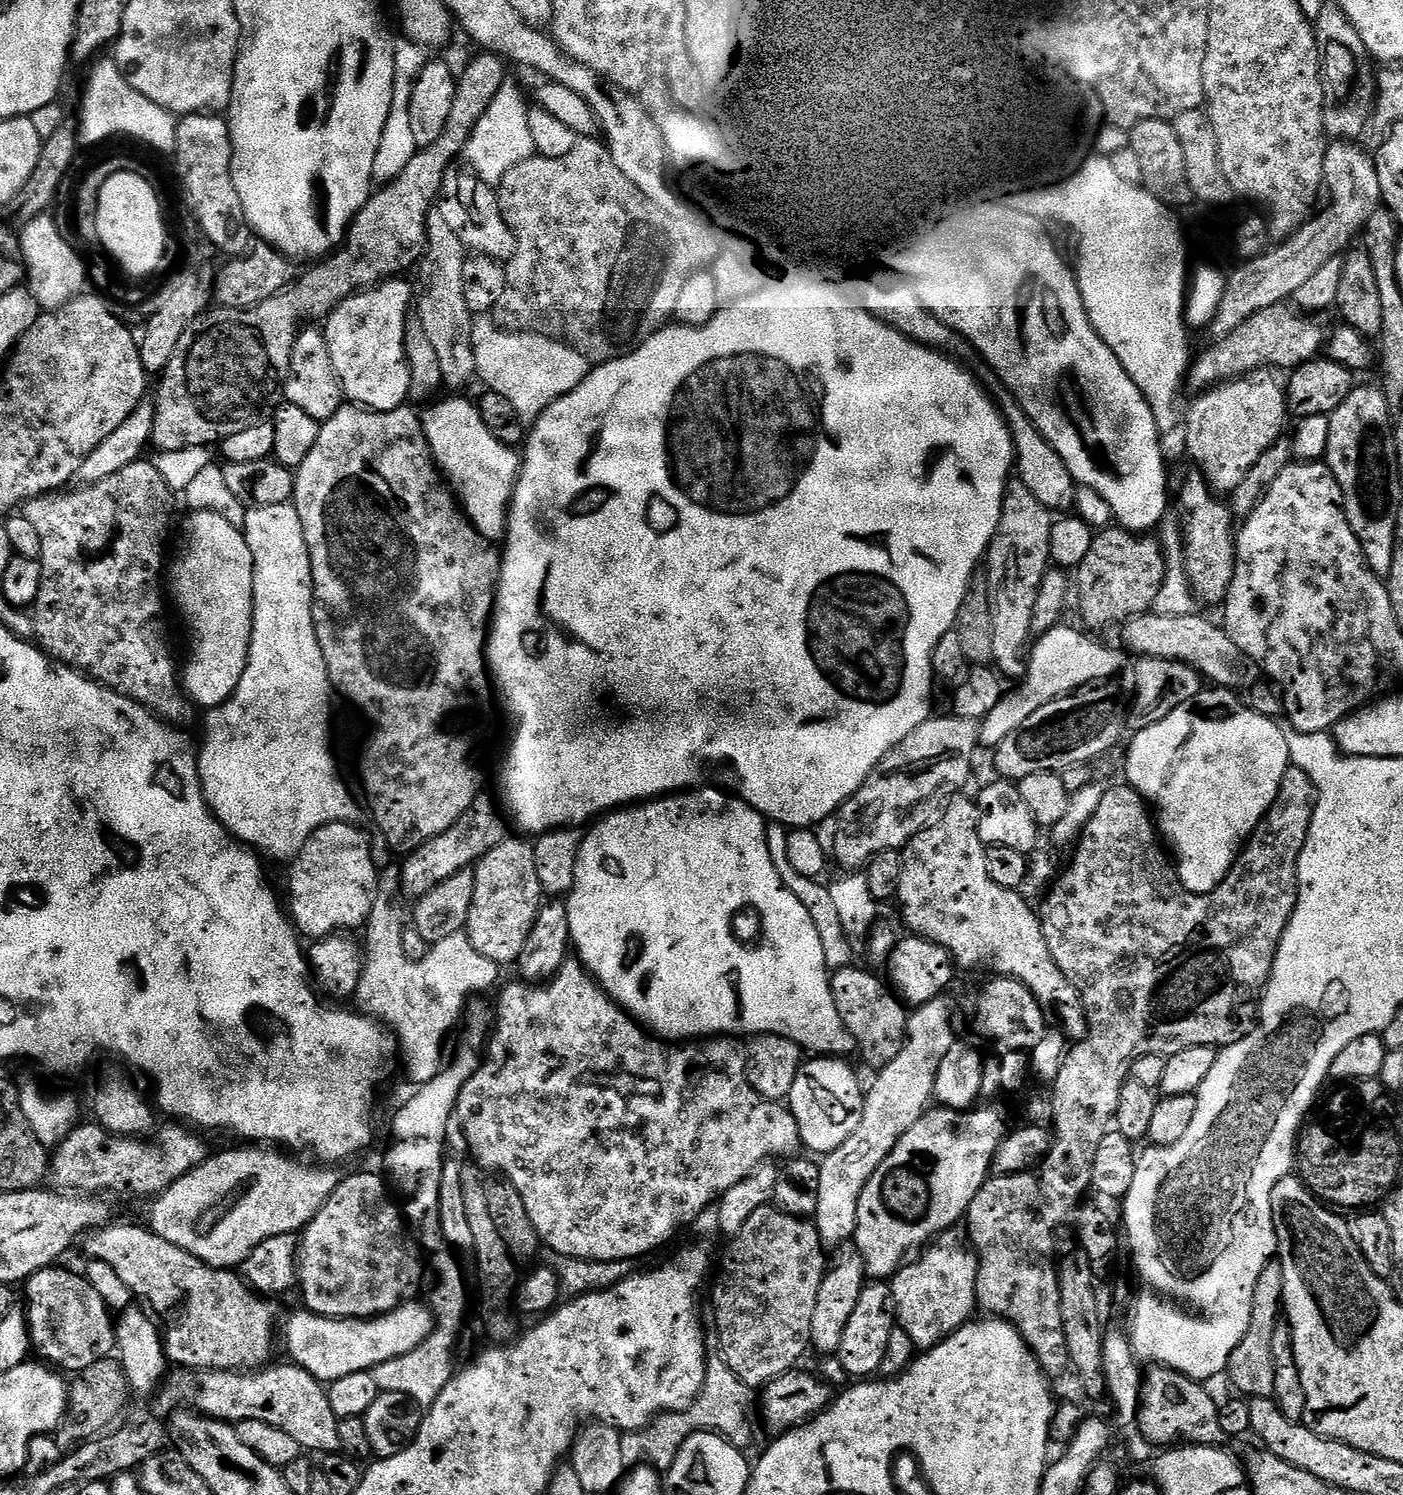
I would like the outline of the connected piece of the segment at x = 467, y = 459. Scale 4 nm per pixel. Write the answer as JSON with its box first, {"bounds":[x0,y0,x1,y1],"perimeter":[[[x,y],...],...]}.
{"bounds":[422,400,521,541],"perimeter":[[[439,400],[428,406],[433,408],[422,412],[432,459],[472,525],[488,540],[503,541],[508,530],[508,510],[516,479],[520,477],[521,457],[515,447],[498,442],[498,438],[490,434],[479,407],[473,401],[471,404],[468,400]]]}

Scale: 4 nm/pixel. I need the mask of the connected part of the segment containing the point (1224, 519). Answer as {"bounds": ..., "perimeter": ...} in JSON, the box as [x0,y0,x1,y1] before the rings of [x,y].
{"bounds":[1180,470,1236,605],"perimeter":[[[1199,470],[1184,480],[1180,488],[1180,512],[1184,537],[1185,570],[1192,586],[1192,593],[1201,605],[1223,605],[1234,578],[1236,565],[1236,533],[1232,509],[1224,504],[1219,495],[1208,487],[1204,475]]]}

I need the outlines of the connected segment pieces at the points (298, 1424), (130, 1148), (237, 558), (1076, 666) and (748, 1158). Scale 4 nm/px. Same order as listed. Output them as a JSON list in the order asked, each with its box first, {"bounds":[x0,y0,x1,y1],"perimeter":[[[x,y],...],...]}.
[{"bounds":[167,1362,339,1453],"perimeter":[[[291,1362],[283,1363],[243,1372],[180,1370],[167,1384],[174,1399],[185,1400],[192,1407],[189,1409],[210,1420],[223,1420],[233,1426],[242,1422],[262,1422],[266,1426],[274,1426],[274,1430],[282,1430],[282,1434],[290,1434],[305,1453],[339,1453],[339,1420],[334,1410],[330,1410],[325,1385],[304,1368]]]},{"bounds":[50,1122,210,1198],"perimeter":[[[89,1122],[89,1124],[81,1123],[79,1126],[73,1128],[70,1133],[63,1141],[63,1143],[56,1146],[55,1150],[50,1156],[50,1180],[56,1184],[55,1187],[60,1190],[67,1190],[72,1194],[108,1194],[104,1192],[113,1192],[116,1196],[148,1196],[147,1198],[155,1198],[170,1187],[174,1182],[178,1182],[178,1178],[182,1178],[190,1169],[196,1168],[204,1160],[207,1160],[210,1155],[210,1149],[199,1140],[197,1133],[193,1131],[191,1127],[181,1126],[179,1123],[169,1123],[169,1128],[161,1127],[159,1131],[155,1133],[154,1139],[151,1142],[145,1142],[140,1138],[133,1138],[131,1136],[115,1136],[106,1131],[101,1124],[95,1122]]]},{"bounds":[170,511,254,710],"perimeter":[[[193,511],[188,520],[188,529],[184,532],[184,545],[180,548],[180,553],[176,556],[176,561],[171,561],[170,572],[172,568],[172,596],[176,599],[176,608],[180,611],[182,619],[188,623],[188,632],[192,635],[192,649],[188,652],[188,661],[182,664],[182,687],[191,703],[196,704],[203,710],[215,710],[221,704],[225,704],[236,692],[240,684],[242,674],[248,665],[248,651],[252,641],[252,619],[254,618],[254,558],[250,554],[250,546],[246,542],[243,531],[235,528],[226,522],[226,518],[218,513]]]},{"bounds":[977,624,1128,749],"perimeter":[[[1066,624],[1052,627],[1035,644],[1031,649],[1032,656],[1030,652],[1028,658],[1024,680],[1013,687],[1013,692],[1003,693],[997,705],[981,719],[977,729],[977,743],[981,749],[996,749],[1011,731],[1022,726],[1042,706],[1089,684],[1115,677],[1128,664],[1128,658],[1122,651],[1092,642],[1084,633]]]},{"bounds":[454,958,801,1264],"perimeter":[[[576,958],[565,960],[558,974],[547,981],[546,986],[515,983],[506,985],[500,992],[500,1001],[495,1001],[494,1027],[482,1063],[466,1086],[462,1086],[454,1116],[457,1121],[460,1119],[464,1140],[472,1151],[471,1159],[481,1169],[499,1174],[514,1186],[514,1190],[518,1190],[518,1194],[522,1194],[526,1214],[530,1214],[530,1222],[534,1222],[534,1230],[538,1230],[541,1245],[547,1251],[549,1248],[556,1252],[557,1257],[573,1256],[575,1260],[615,1264],[648,1256],[658,1251],[667,1240],[674,1239],[684,1227],[692,1226],[701,1212],[717,1203],[726,1190],[738,1186],[738,1182],[769,1158],[792,1158],[799,1153],[796,1151],[801,1151],[800,1131],[792,1113],[783,1103],[762,1098],[762,1094],[750,1086],[746,1078],[748,1053],[739,1039],[704,1038],[699,1042],[673,1046],[645,1031],[615,1000],[609,998],[591,972]]]}]

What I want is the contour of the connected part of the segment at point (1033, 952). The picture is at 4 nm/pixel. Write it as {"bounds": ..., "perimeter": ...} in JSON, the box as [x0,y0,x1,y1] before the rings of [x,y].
{"bounds":[896,794,1088,1042],"perimeter":[[[964,794],[948,801],[940,815],[928,827],[923,828],[900,852],[902,858],[902,882],[898,882],[896,900],[900,904],[900,916],[911,935],[919,936],[942,946],[951,954],[953,961],[964,968],[993,968],[1000,978],[1020,980],[1038,998],[1045,1013],[1056,1019],[1058,1027],[1064,1031],[1068,1042],[1079,1042],[1088,1035],[1088,1012],[1082,998],[1070,982],[1058,970],[1058,962],[1046,946],[1046,934],[1040,925],[1040,917],[1035,907],[1031,908],[1014,888],[998,886],[986,870],[986,846],[978,834],[980,810],[975,799],[967,800]]]}

